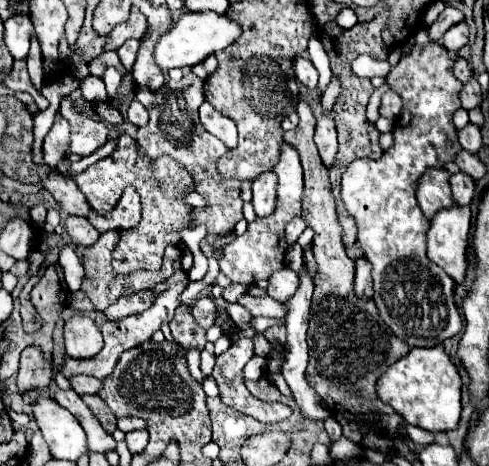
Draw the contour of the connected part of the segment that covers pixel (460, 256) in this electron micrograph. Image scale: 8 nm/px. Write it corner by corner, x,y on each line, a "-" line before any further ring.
469,208
439,210
427,232
427,256
441,266
457,284
463,284
467,272
467,244
469,244
471,212

